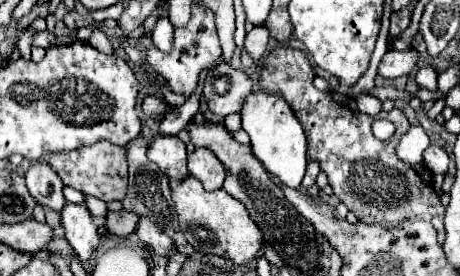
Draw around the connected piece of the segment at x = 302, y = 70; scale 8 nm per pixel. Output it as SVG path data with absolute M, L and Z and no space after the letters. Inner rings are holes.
M276 47L262 59L262 67L264 69L258 83L260 89L278 93L290 103L292 111L306 131L306 159L320 163L320 169L328 175L334 195L358 217L358 221L396 227L406 219L424 219L430 221L438 231L438 241L444 241L444 205L432 191L432 173L426 169L426 175L420 175L414 167L402 163L394 153L400 137L410 127L400 109L394 107L389 112L381 111L381 118L391 121L396 131L390 139L378 141L372 135L374 117L360 113L356 107L356 99L338 91L320 93L314 89L314 67L304 51L292 47Z

